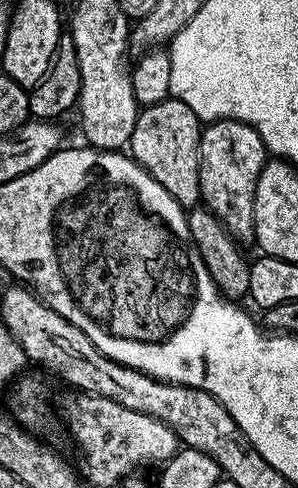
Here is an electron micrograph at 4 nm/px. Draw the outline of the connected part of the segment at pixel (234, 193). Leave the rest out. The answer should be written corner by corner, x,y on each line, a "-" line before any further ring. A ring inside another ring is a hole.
220,119
209,122
201,130
200,197
203,206
214,213
214,217
237,244
251,244
256,238
254,201
258,177
269,159
270,152
264,145
263,137
248,123

